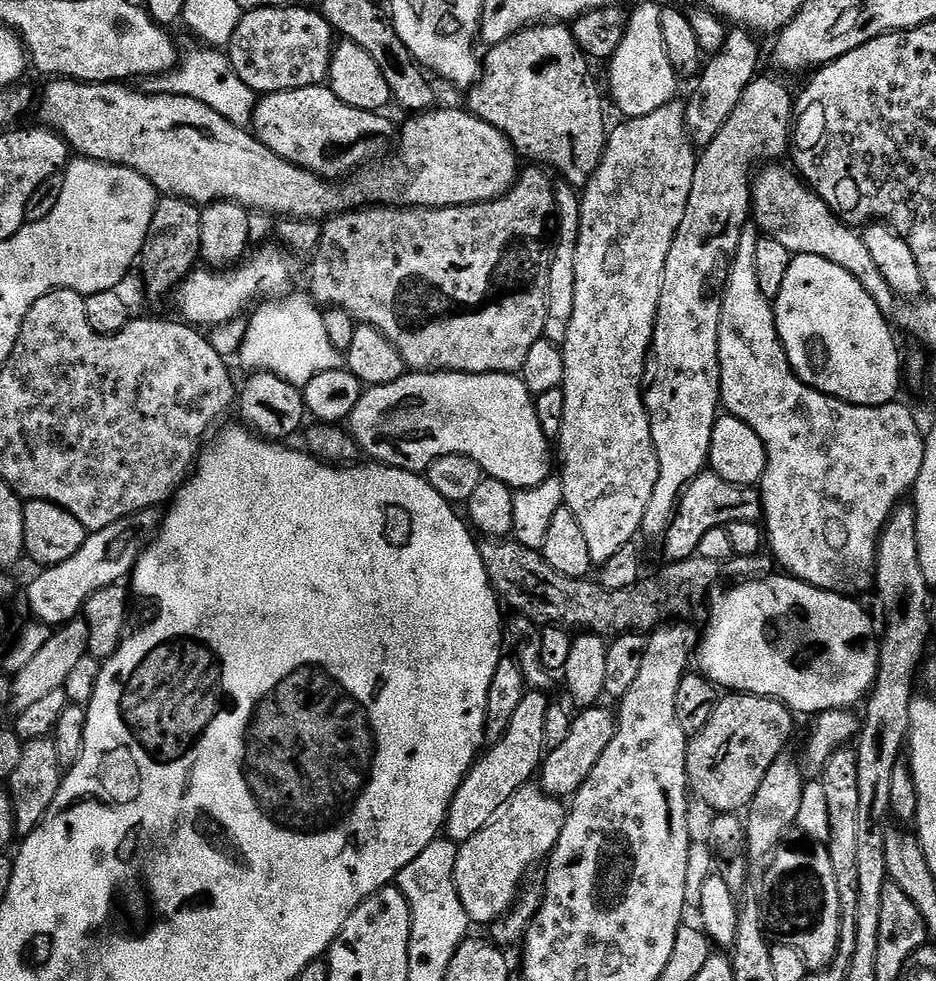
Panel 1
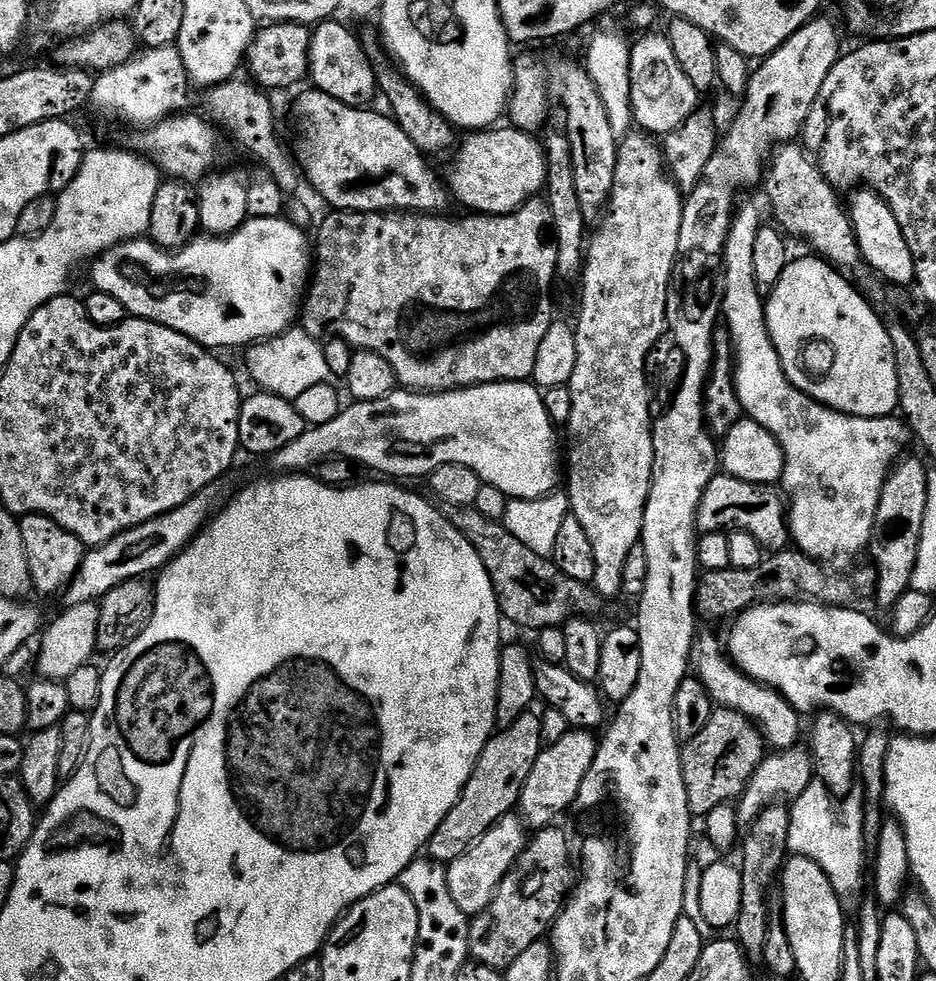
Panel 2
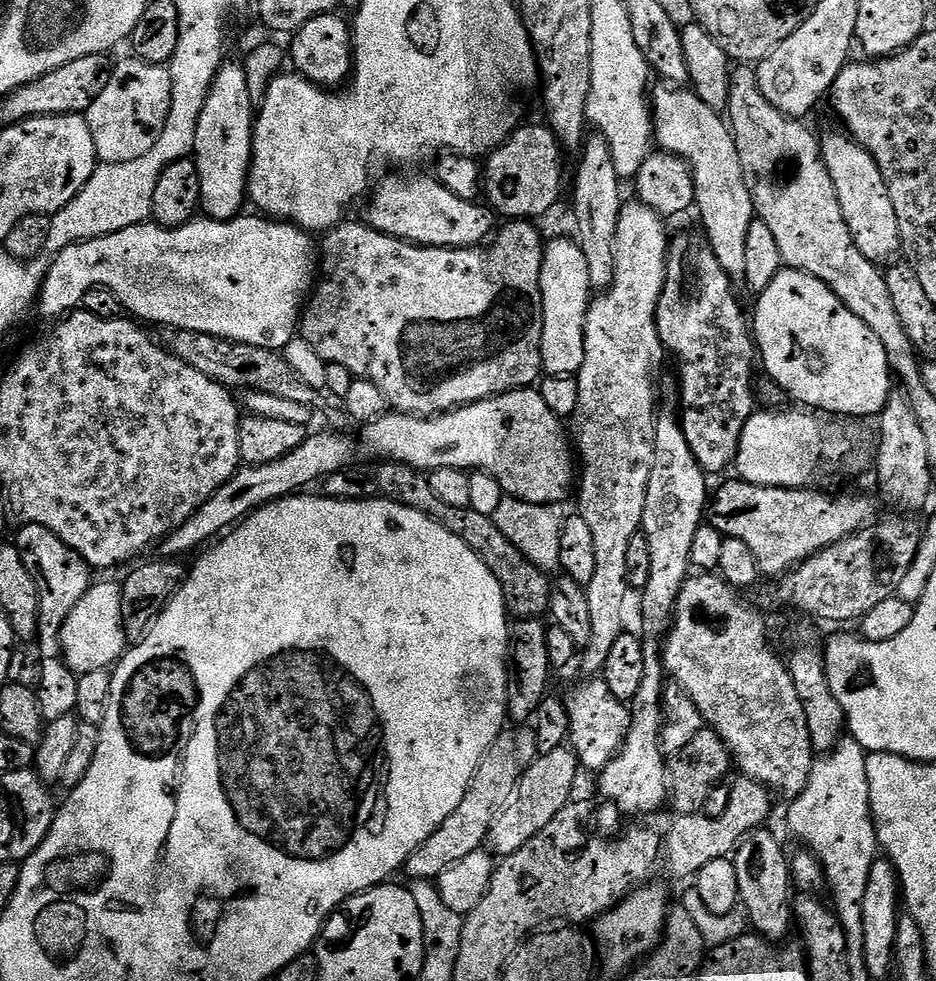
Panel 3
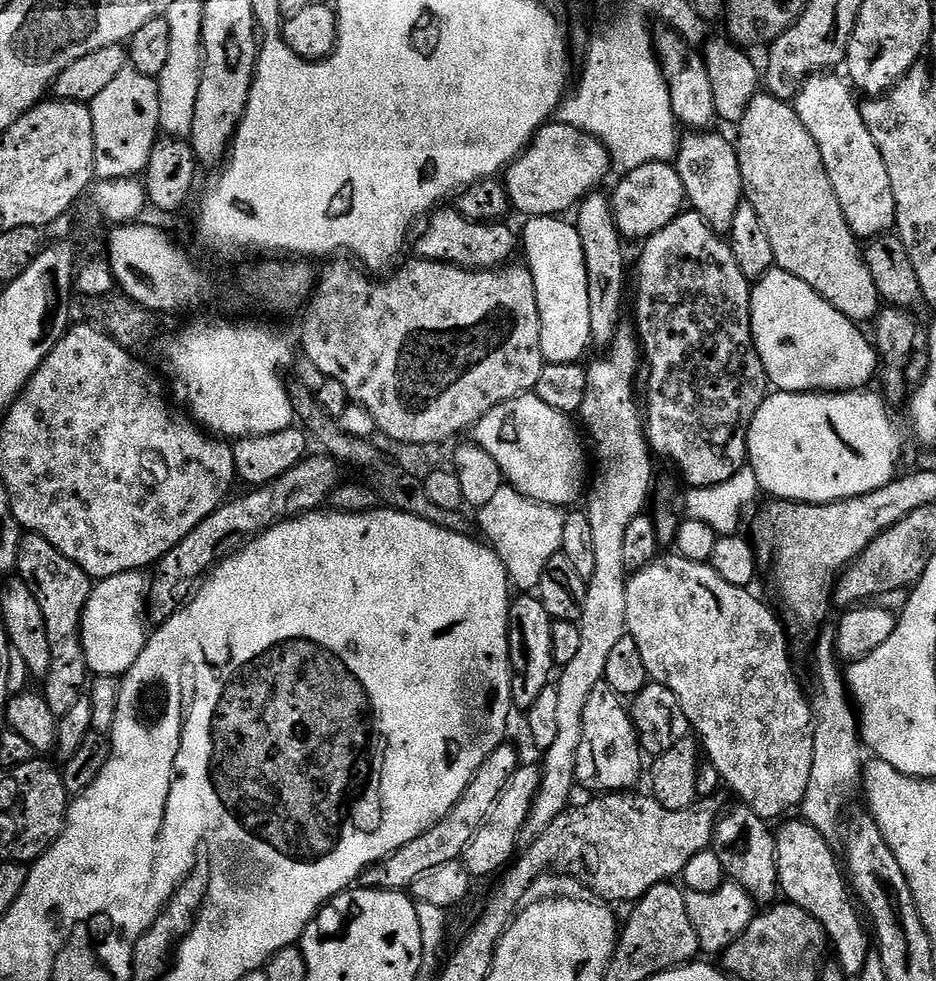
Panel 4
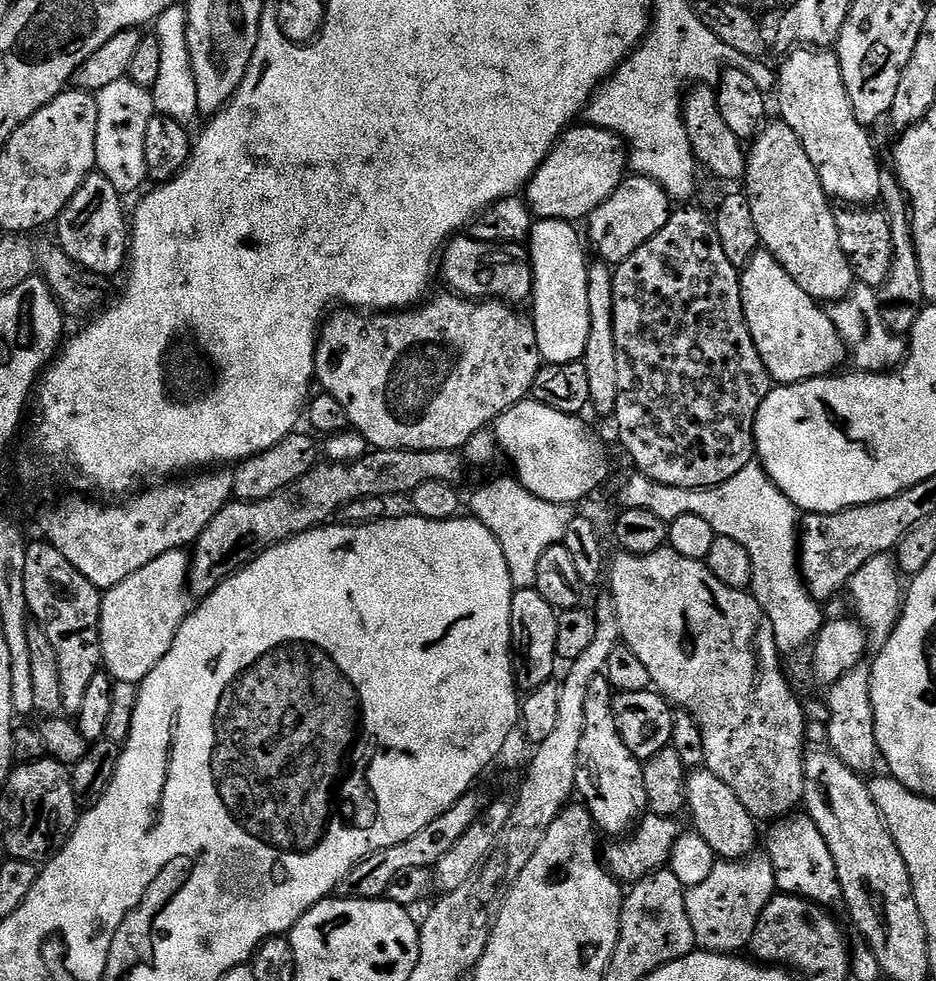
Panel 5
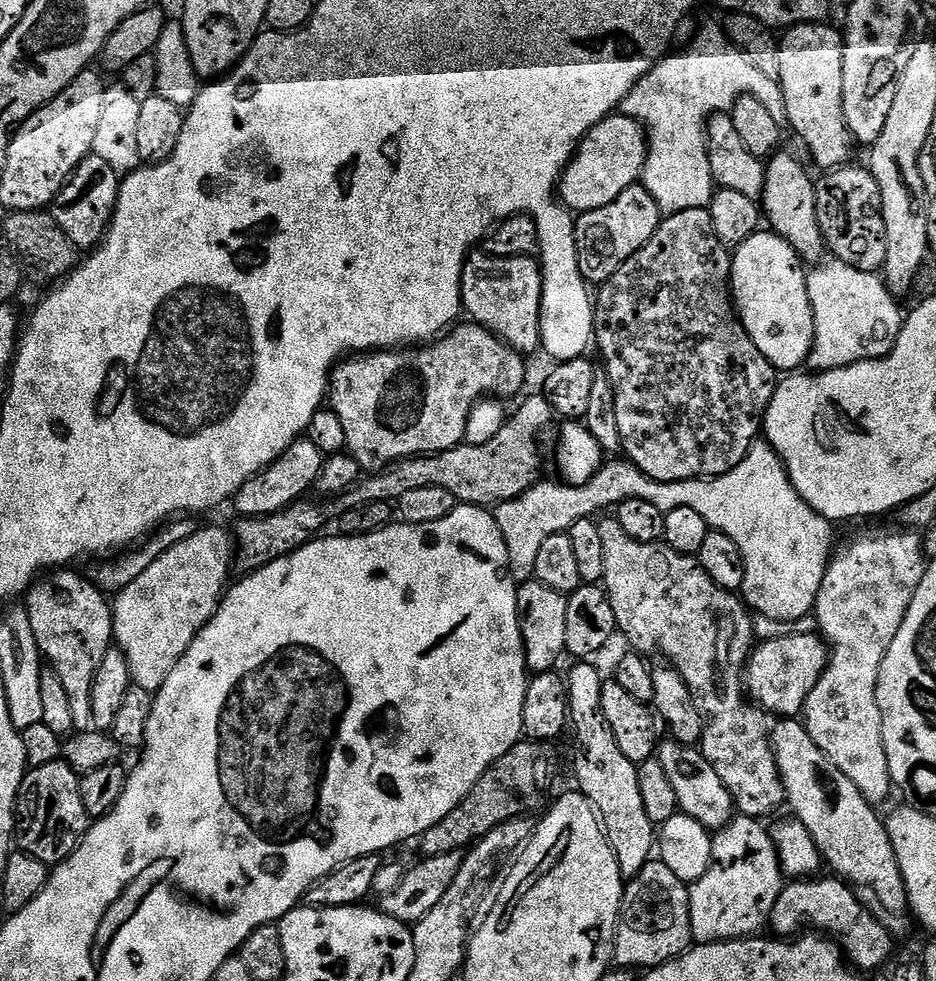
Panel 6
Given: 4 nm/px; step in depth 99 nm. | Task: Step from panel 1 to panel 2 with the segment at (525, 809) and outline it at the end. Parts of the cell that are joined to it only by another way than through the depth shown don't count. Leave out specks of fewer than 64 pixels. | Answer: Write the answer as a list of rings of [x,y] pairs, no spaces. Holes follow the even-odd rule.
[[[519,815],[503,816],[482,838],[478,838],[453,864],[447,865],[448,885],[454,902],[458,902],[458,910],[465,912],[469,918],[484,912],[490,906],[502,878],[512,868],[512,863],[524,852],[524,845],[530,839],[526,825]]]

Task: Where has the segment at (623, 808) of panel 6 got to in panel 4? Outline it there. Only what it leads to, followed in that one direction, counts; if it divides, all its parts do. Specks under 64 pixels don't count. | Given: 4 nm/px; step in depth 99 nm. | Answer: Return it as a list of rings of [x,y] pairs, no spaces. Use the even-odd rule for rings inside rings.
[[[601,682],[594,686],[590,702],[582,713],[582,742],[578,746],[576,759],[576,783],[588,794],[627,792],[635,789],[640,780],[640,771],[645,771],[646,760],[642,755],[640,737],[632,724],[632,715],[625,697],[620,696],[611,686]]]

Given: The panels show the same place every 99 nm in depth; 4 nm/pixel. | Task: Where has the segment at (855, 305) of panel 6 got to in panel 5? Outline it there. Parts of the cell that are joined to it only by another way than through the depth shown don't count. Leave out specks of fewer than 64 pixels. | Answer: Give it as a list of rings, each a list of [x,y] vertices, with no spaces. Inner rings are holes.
[[[853,287],[848,295],[831,305],[830,315],[840,335],[847,355],[861,372],[890,372],[900,367],[908,355],[908,341],[903,335],[889,330],[882,318],[877,289]]]

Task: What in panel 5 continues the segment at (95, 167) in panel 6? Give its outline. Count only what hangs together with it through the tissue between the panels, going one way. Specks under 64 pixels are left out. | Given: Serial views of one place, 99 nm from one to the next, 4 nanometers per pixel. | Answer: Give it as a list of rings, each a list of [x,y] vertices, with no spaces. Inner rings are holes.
[[[93,170],[86,178],[86,182],[82,182],[82,186],[78,186],[74,198],[70,198],[68,205],[60,211],[60,217],[54,221],[57,236],[55,236],[55,239],[62,245],[64,253],[75,264],[82,266],[97,278],[116,276],[119,272],[121,275],[128,263],[130,255],[130,220],[127,215],[124,217],[124,204],[120,200],[123,200],[122,193],[114,190],[110,178],[103,176],[99,170]]]

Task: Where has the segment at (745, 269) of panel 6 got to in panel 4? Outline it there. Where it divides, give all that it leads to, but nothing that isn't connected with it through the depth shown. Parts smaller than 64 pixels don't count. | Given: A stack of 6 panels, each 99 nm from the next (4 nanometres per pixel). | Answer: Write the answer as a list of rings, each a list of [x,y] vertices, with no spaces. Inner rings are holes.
[[[773,266],[765,276],[761,276],[755,281],[752,290],[752,337],[756,343],[758,354],[762,358],[762,366],[768,375],[768,383],[773,389],[782,392],[851,392],[853,390],[864,390],[869,387],[868,384],[872,380],[872,375],[878,372],[878,357],[873,341],[864,337],[864,332],[857,321],[846,318],[846,314],[842,314],[838,310],[834,310],[834,306],[830,306],[830,302],[826,302],[826,298],[822,298],[822,294],[815,292],[810,286],[806,286],[806,282],[802,282],[802,278],[794,278],[794,274],[786,274],[781,268]]]

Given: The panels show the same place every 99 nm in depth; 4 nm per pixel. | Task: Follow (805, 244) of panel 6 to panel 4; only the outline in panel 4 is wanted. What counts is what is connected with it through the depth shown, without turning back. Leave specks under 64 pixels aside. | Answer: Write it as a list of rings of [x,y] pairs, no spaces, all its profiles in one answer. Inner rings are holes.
[[[757,94],[746,106],[746,112],[742,114],[735,132],[734,147],[744,183],[743,199],[754,206],[762,222],[762,230],[766,230],[770,238],[776,259],[775,267],[781,268],[786,274],[794,274],[794,278],[802,278],[806,286],[822,294],[822,298],[826,298],[834,310],[846,314],[846,318],[857,322],[875,321],[876,313],[882,307],[878,286],[874,286],[874,278],[870,278],[861,241],[850,230],[842,214],[842,206],[838,206],[838,198],[834,194],[834,186],[830,186],[822,154],[818,154],[818,146],[814,146],[814,138],[810,138],[806,126],[798,122],[795,107],[774,95]]]

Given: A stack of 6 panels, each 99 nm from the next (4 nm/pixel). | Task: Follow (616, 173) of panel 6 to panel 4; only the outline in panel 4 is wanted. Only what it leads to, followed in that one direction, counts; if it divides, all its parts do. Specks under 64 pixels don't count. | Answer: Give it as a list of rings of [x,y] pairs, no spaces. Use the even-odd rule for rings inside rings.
[[[549,122],[536,131],[536,137],[527,150],[508,165],[502,176],[502,188],[508,194],[511,207],[515,211],[517,208],[524,218],[556,218],[561,214],[571,213],[584,197],[601,187],[600,183],[610,176],[611,172],[612,159],[608,156],[606,146],[602,146],[598,138],[563,122]]]

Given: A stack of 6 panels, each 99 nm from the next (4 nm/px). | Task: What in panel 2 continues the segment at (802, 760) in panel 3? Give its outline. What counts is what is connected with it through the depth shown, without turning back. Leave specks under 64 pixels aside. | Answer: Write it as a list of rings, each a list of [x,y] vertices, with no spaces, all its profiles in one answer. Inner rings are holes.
[[[701,635],[694,645],[694,668],[699,680],[708,688],[713,701],[717,705],[733,708],[735,712],[740,712],[746,719],[751,720],[759,727],[765,741],[773,749],[795,748],[801,743],[801,713],[796,711],[793,704],[781,692],[759,684],[758,681],[750,679],[746,673],[740,671],[722,651],[721,641],[719,644],[714,637]]]

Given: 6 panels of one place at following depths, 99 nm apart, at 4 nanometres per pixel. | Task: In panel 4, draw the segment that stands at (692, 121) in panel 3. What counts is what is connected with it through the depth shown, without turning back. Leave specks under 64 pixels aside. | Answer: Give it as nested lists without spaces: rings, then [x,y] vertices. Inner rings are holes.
[[[716,130],[703,134],[688,134],[679,141],[674,157],[674,167],[682,178],[684,195],[691,211],[697,212],[712,229],[727,234],[732,225],[734,210],[742,203],[744,183],[738,166],[733,141],[719,136]]]

